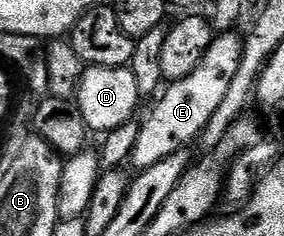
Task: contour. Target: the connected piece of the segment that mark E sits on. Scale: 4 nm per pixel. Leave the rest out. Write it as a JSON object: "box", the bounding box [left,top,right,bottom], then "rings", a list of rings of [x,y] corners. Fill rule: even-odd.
{"box":[131,31,244,169],"rings":[[[236,31],[214,35],[211,46],[207,46],[207,52],[203,54],[203,58],[199,58],[195,70],[191,70],[187,78],[172,81],[168,85],[169,89],[166,87],[156,97],[157,105],[150,110],[149,117],[140,121],[139,138],[135,138],[135,148],[131,157],[134,169],[155,166],[155,162],[163,162],[163,158],[188,149],[188,144],[193,144],[198,139],[214,117],[215,110],[222,105],[223,98],[226,97],[227,90],[239,71],[240,59],[244,54],[244,39],[237,35]]]}

